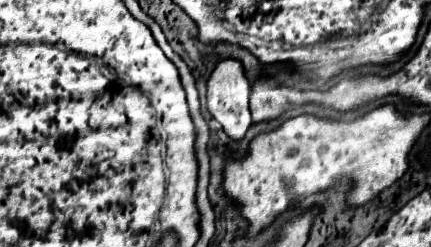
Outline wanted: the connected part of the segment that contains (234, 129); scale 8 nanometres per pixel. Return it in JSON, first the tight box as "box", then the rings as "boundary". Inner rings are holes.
{"box":[208,59,252,141],"boundary":[[[226,59],[218,63],[214,73],[208,79],[208,111],[222,125],[224,133],[232,141],[242,141],[252,123],[250,109],[248,109],[248,95],[250,95],[250,85],[248,85],[242,65],[234,59]]]}

